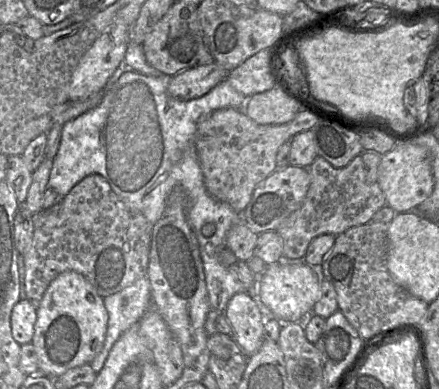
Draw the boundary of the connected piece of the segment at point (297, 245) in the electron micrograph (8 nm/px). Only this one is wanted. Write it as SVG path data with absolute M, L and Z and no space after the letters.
M360 155L343 168L335 168L324 158L317 156L308 170L310 185L303 204L276 229L283 241L282 255L291 259L303 258L314 237L322 234L336 236L350 227L365 224L379 209L387 205L379 184L366 181Z

